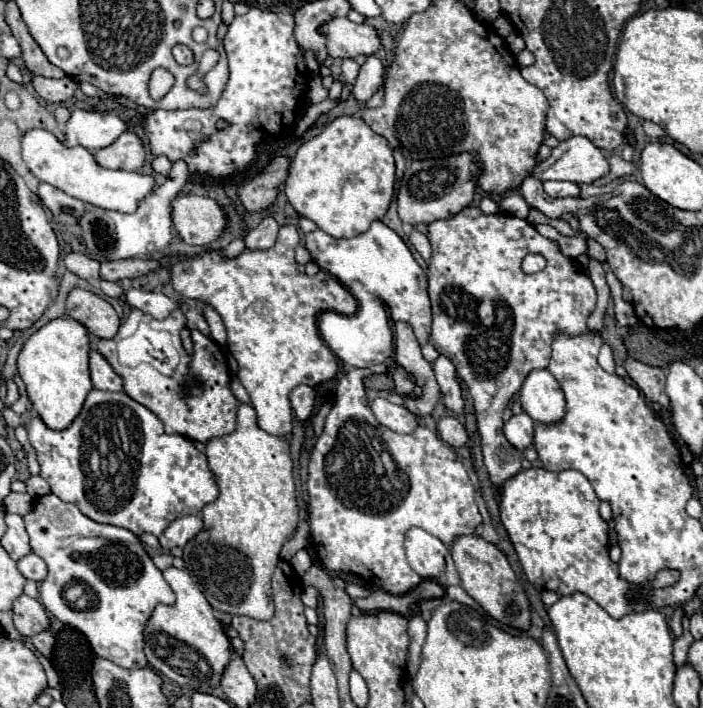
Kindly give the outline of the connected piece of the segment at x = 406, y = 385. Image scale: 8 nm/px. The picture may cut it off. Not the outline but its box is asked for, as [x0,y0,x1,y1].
[394,369,414,393]

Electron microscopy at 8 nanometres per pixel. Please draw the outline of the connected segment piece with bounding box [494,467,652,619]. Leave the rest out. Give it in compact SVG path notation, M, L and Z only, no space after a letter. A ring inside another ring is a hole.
M522 469L512 479L504 481L500 487L494 485L494 491L498 493L498 507L500 507L500 521L504 529L510 535L510 541L516 549L516 555L522 563L522 569L528 577L528 581L536 589L554 591L558 595L570 595L570 593L584 593L590 599L594 599L606 613L610 613L614 619L622 619L624 615L646 611L650 607L650 585L644 583L642 587L632 587L628 581L624 581L618 575L618 565L608 557L608 525L602 521L598 507L600 499L596 501L596 493L578 471L548 471L548 469ZM630 591L634 593L632 601L628 599Z

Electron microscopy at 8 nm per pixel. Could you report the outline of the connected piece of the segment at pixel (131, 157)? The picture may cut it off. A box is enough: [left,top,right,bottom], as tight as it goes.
[94,131,146,171]

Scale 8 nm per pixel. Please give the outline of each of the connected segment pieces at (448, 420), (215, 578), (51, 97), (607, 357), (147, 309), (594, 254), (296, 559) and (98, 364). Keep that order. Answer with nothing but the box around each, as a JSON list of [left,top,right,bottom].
[[436,417,468,447],[184,405,298,619],[32,77,78,103],[597,344,616,373],[126,289,178,319],[586,239,606,263],[290,549,312,577],[90,349,122,391]]

